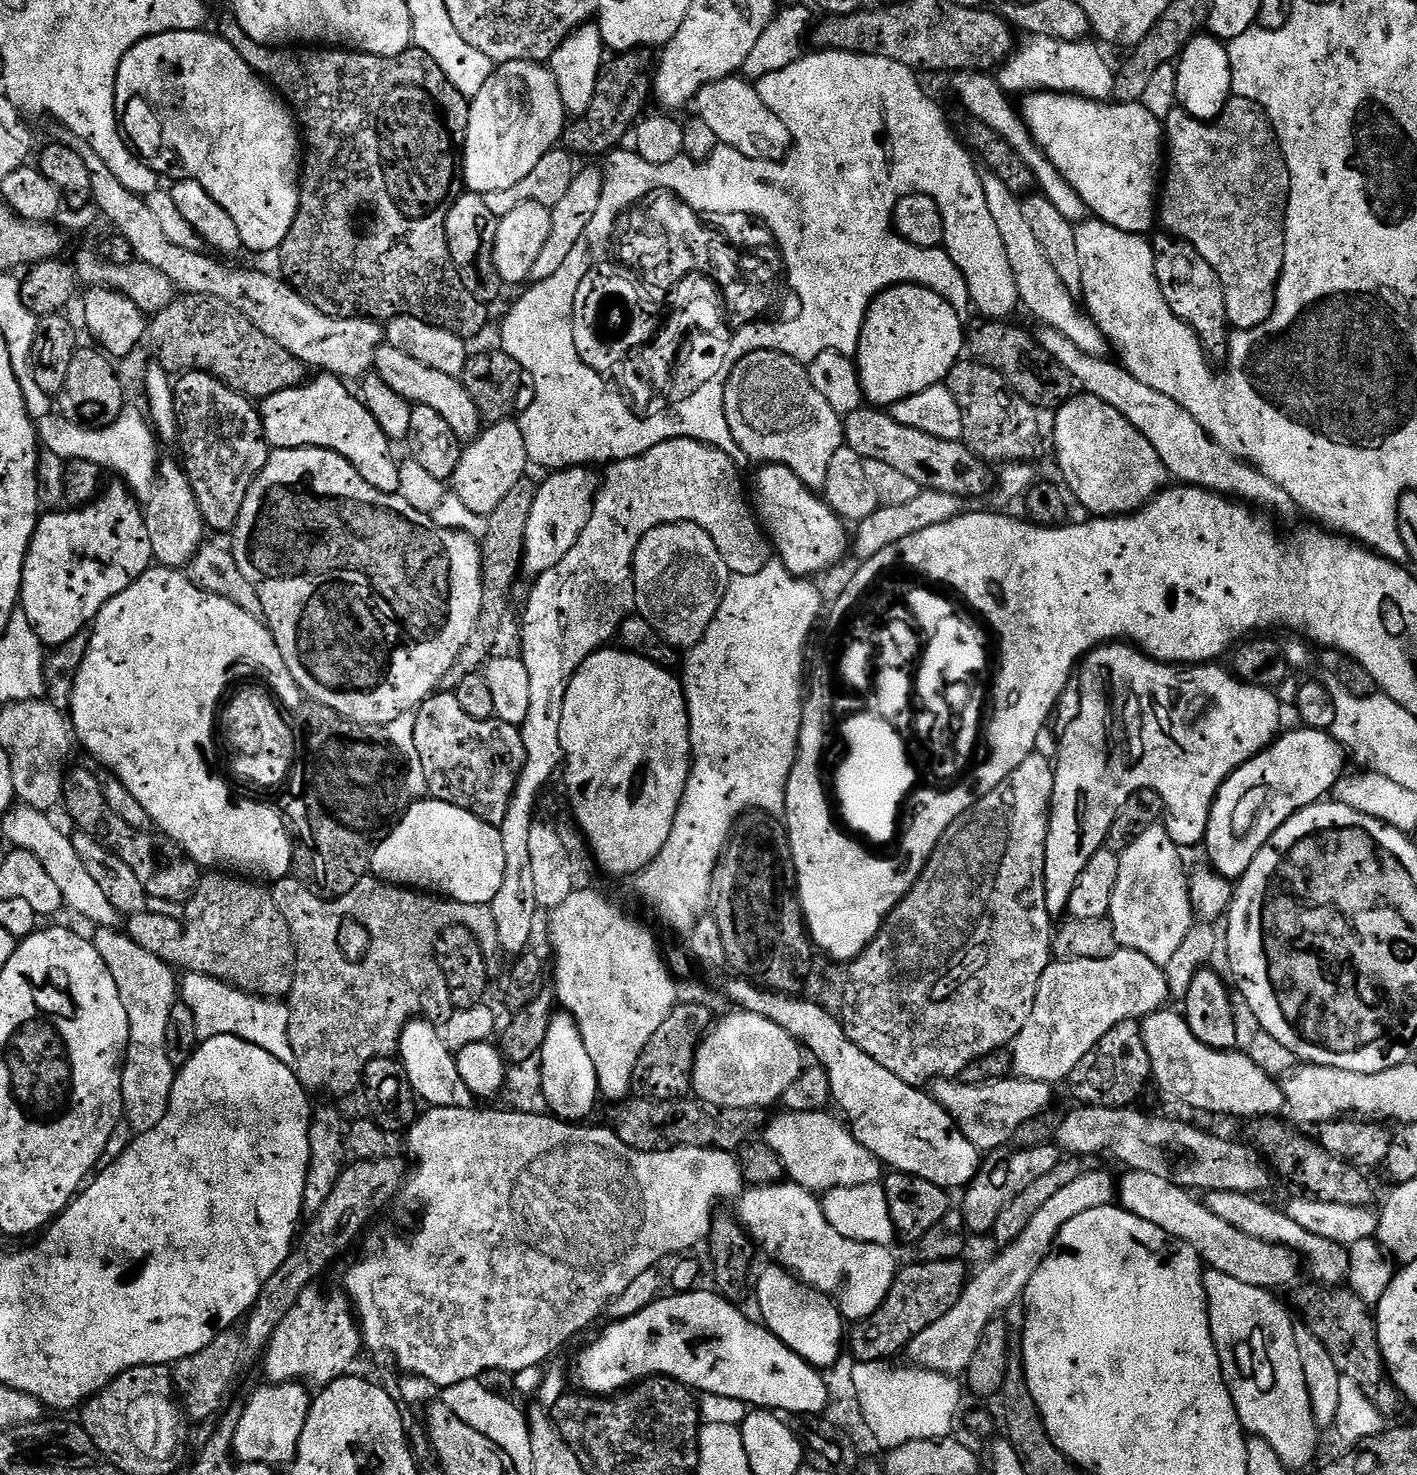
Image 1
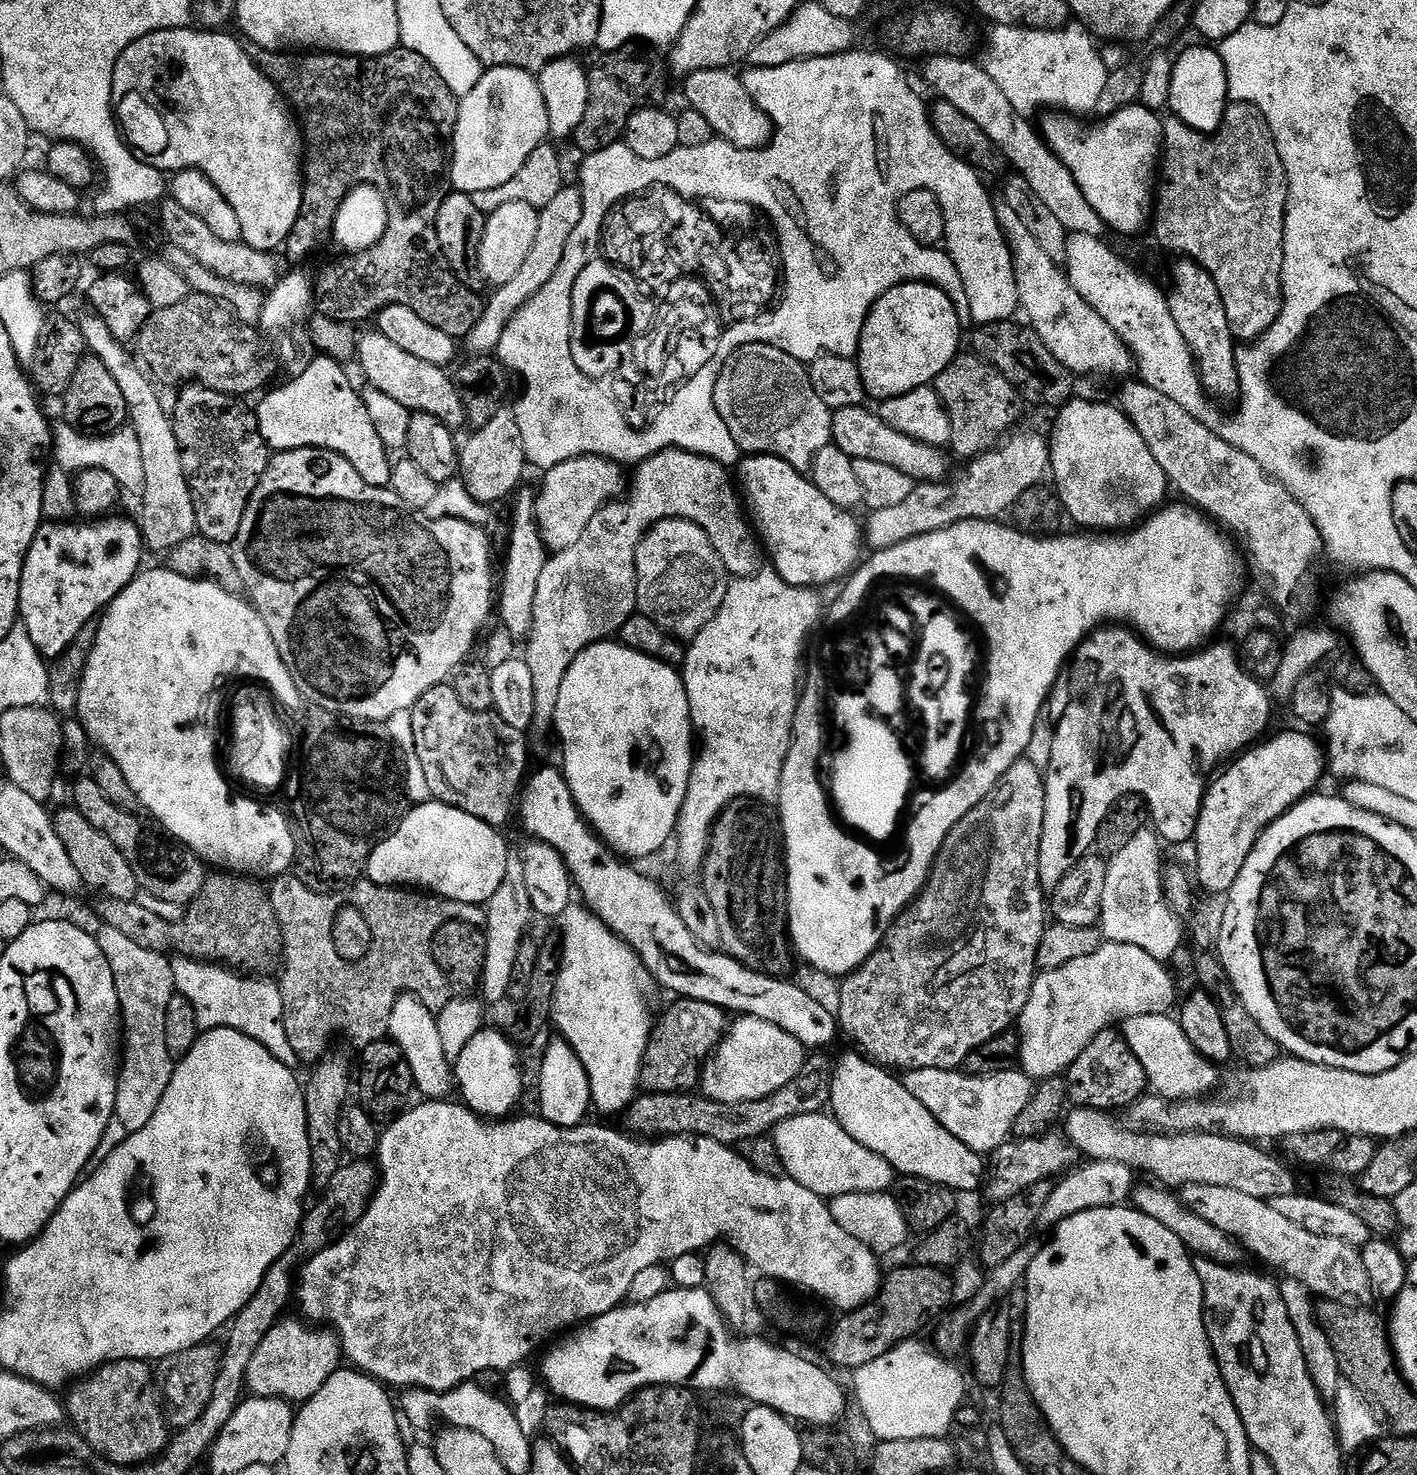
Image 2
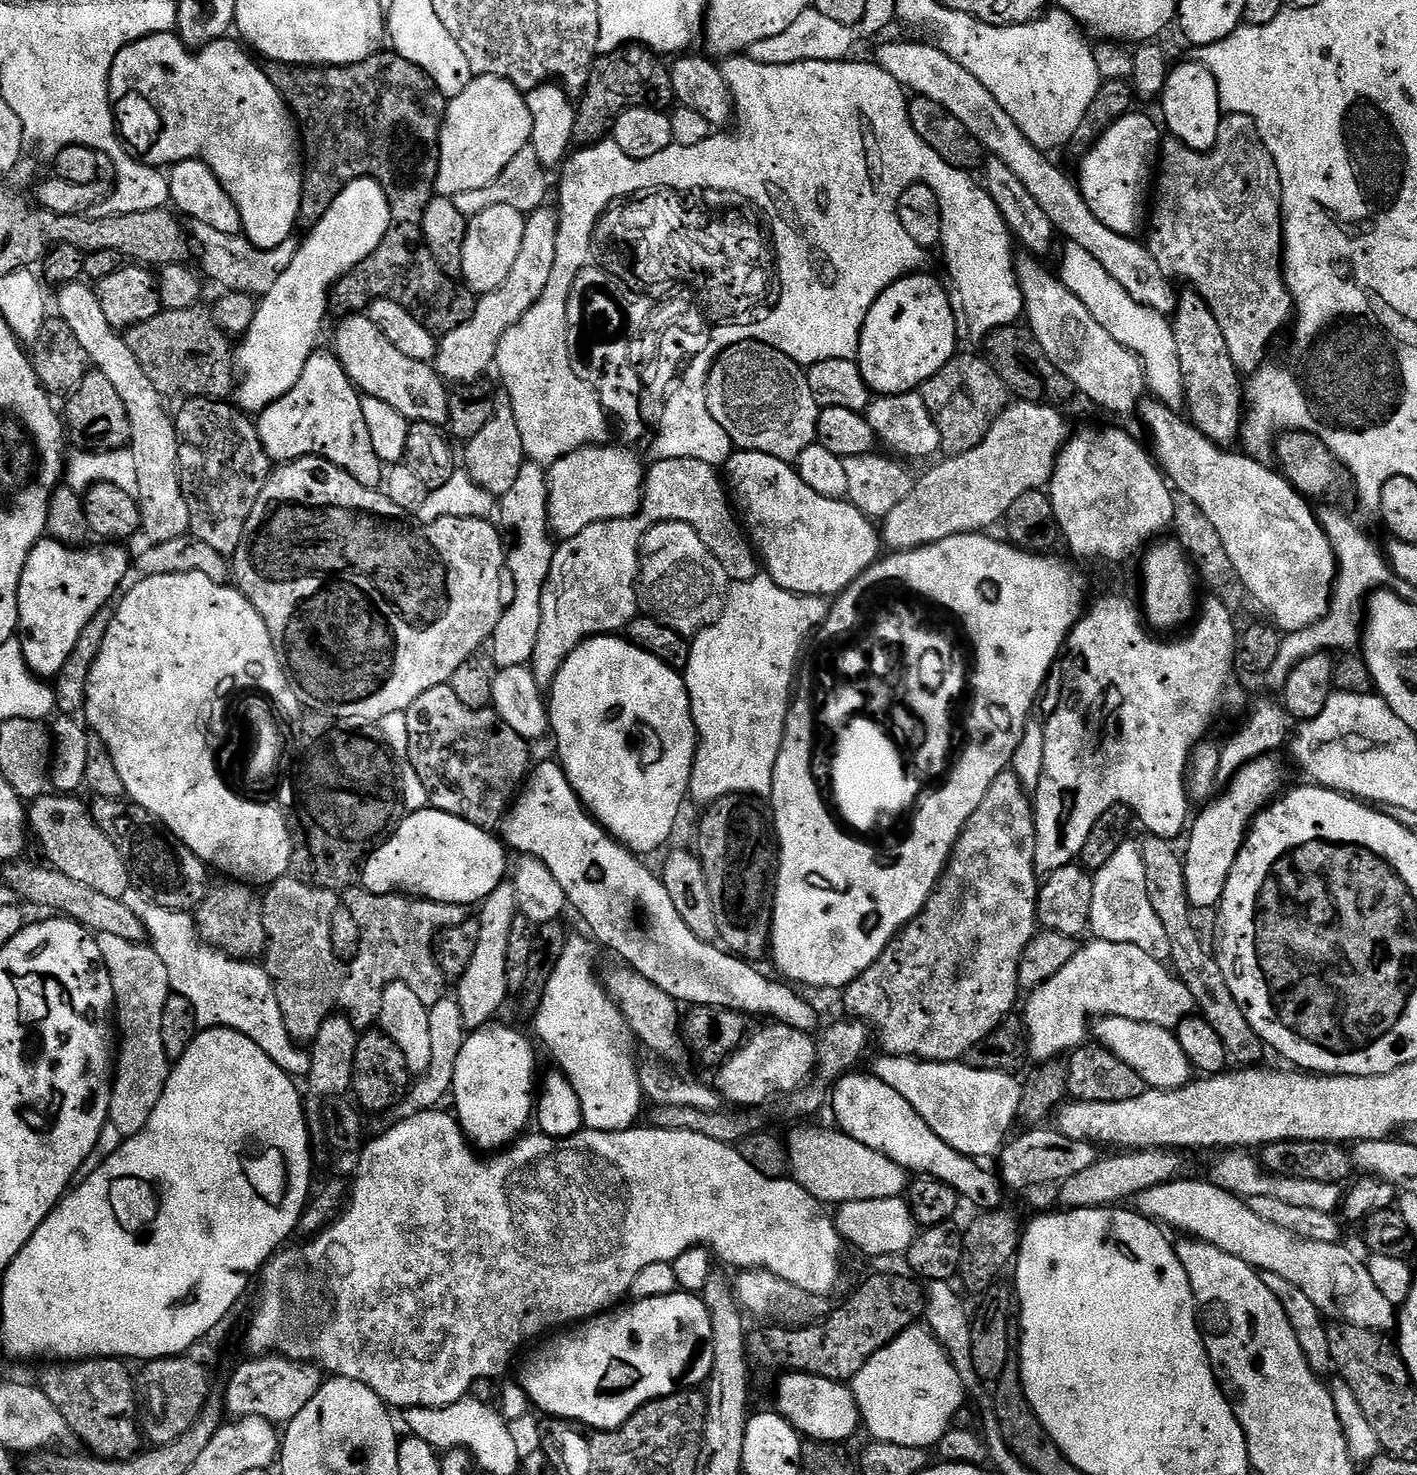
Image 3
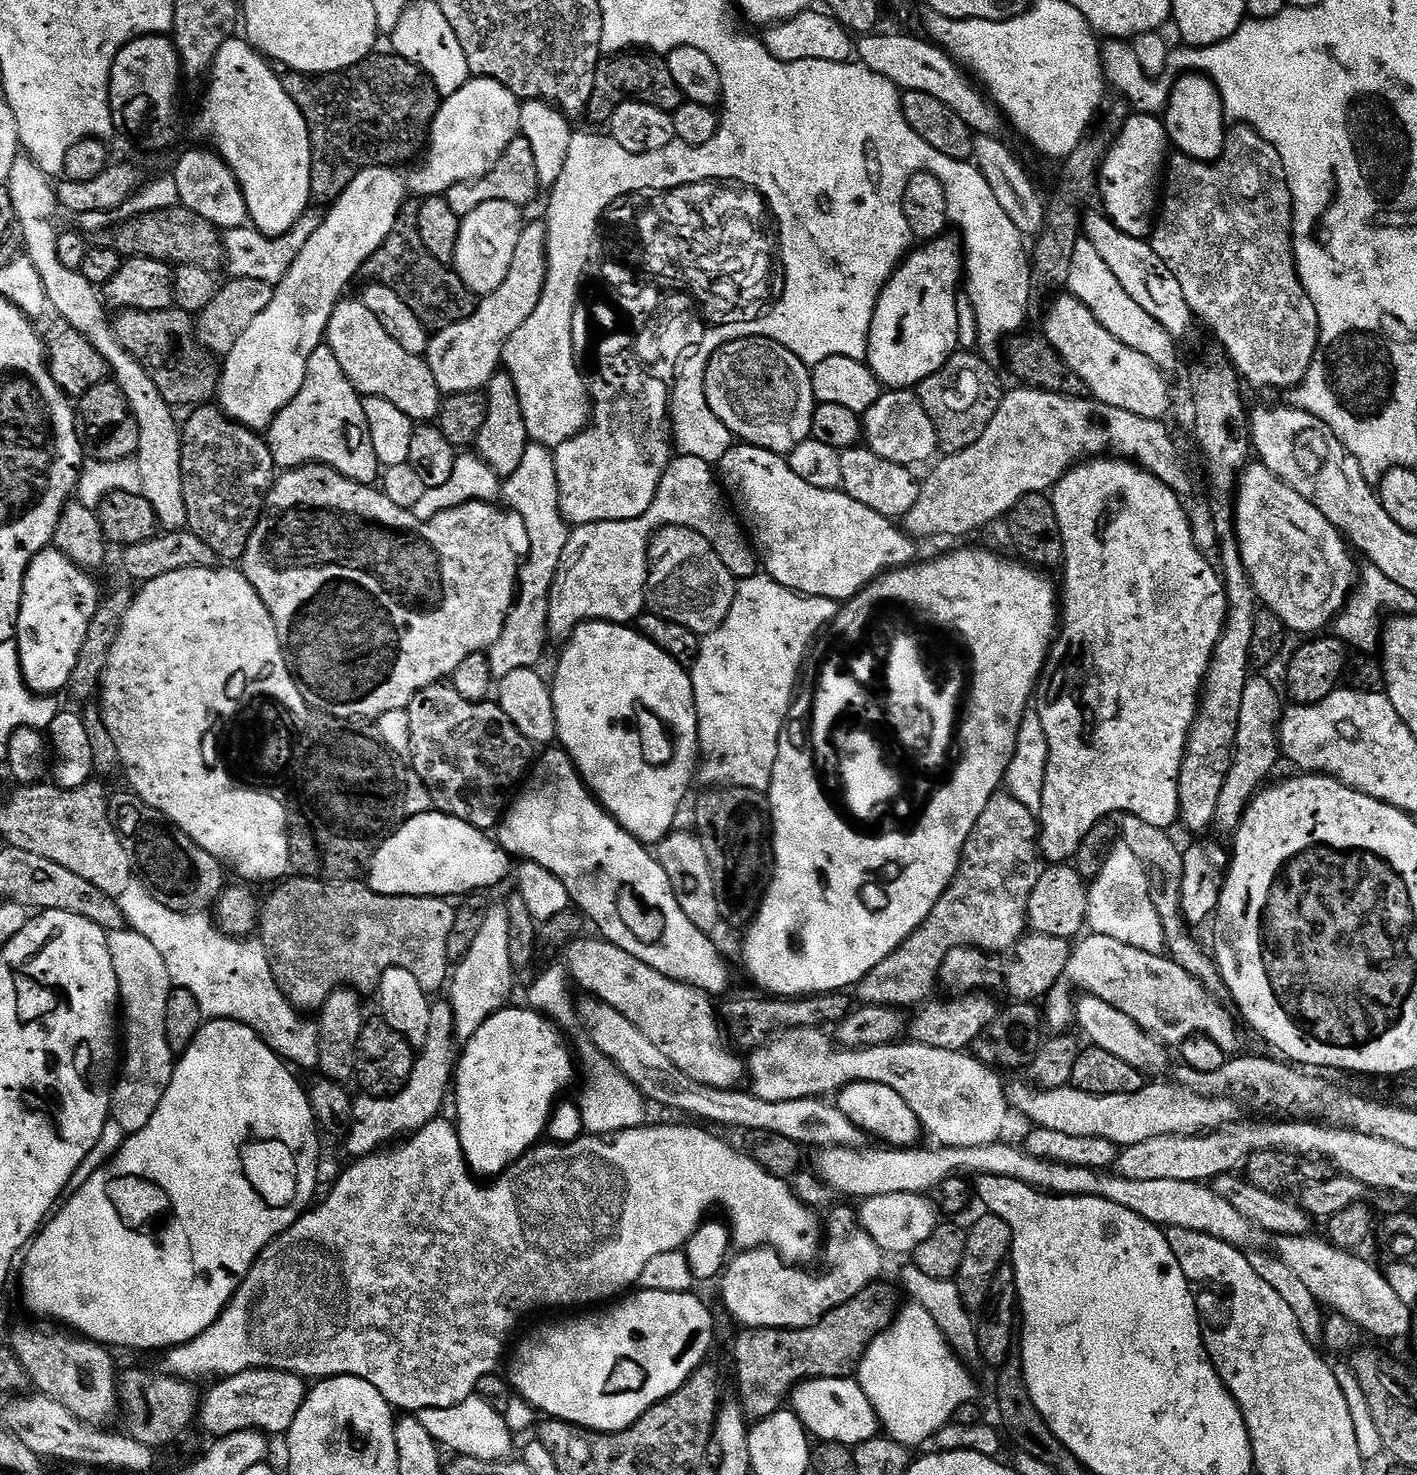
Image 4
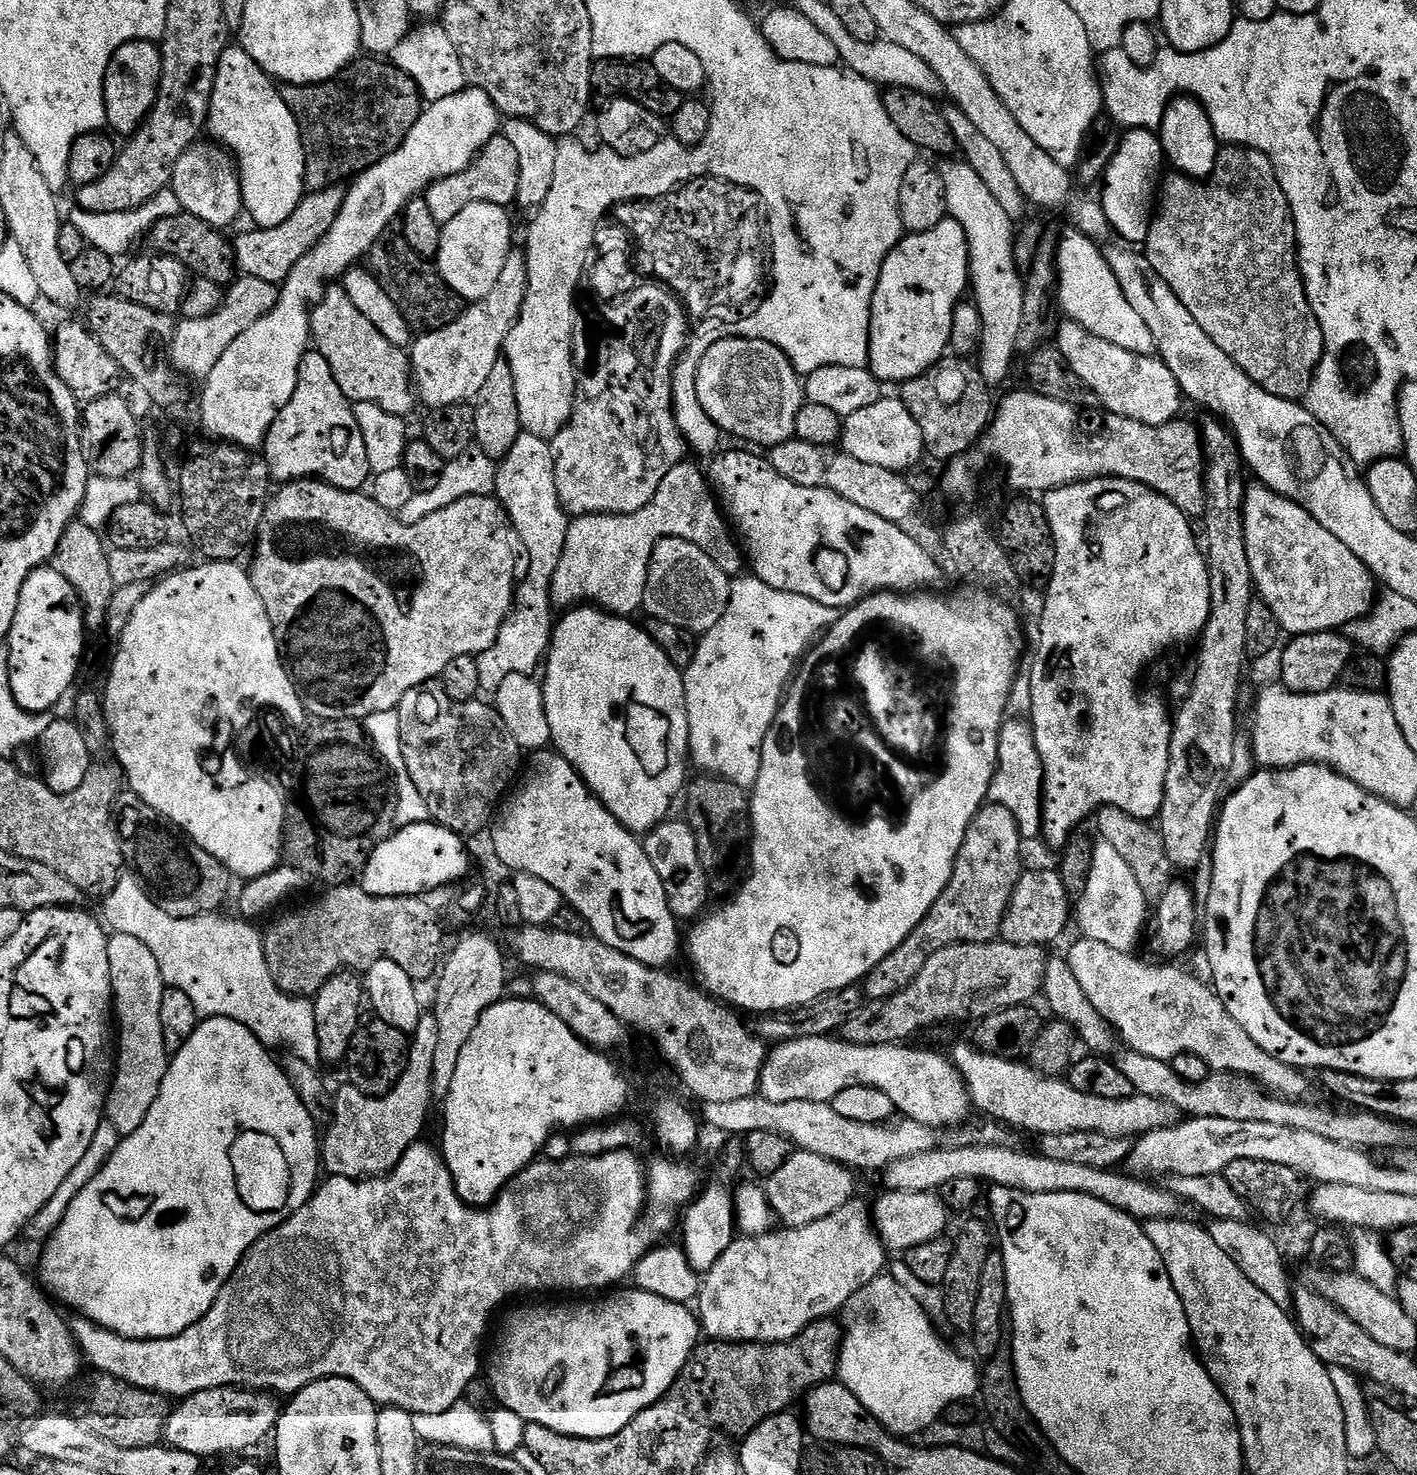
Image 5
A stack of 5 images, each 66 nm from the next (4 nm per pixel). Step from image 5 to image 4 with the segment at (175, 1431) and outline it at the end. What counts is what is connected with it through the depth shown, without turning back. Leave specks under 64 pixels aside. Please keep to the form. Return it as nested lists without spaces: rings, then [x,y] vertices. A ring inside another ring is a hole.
[[[255,1368],[242,1374],[225,1376],[213,1384],[216,1385],[205,1396],[203,1393],[198,1408],[198,1424],[212,1438],[253,1430],[265,1434],[287,1433],[306,1395],[306,1384],[301,1377],[269,1368]]]

